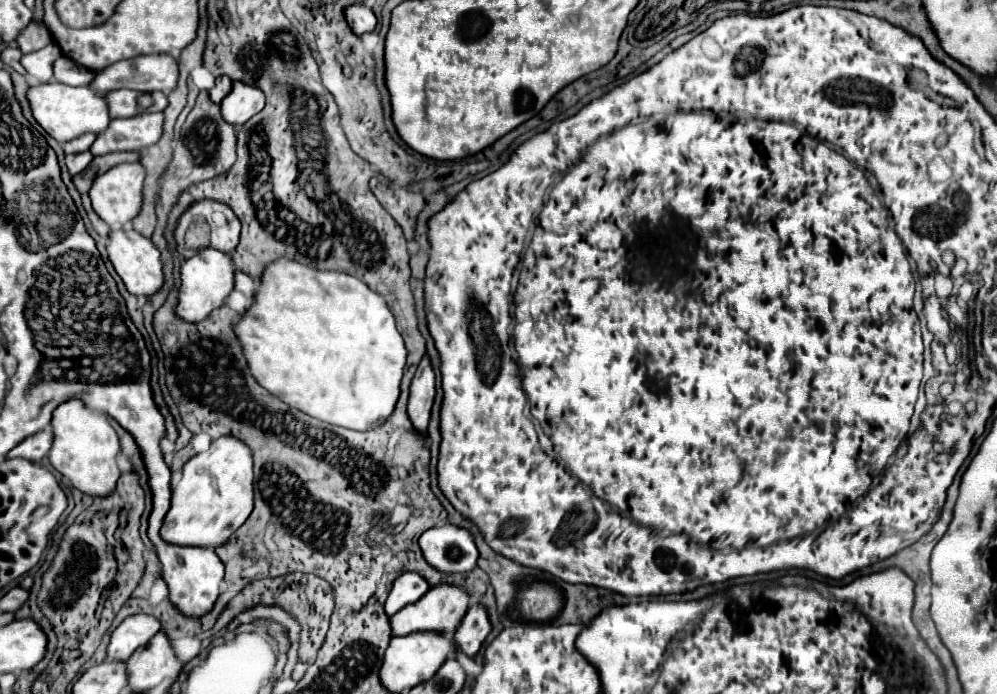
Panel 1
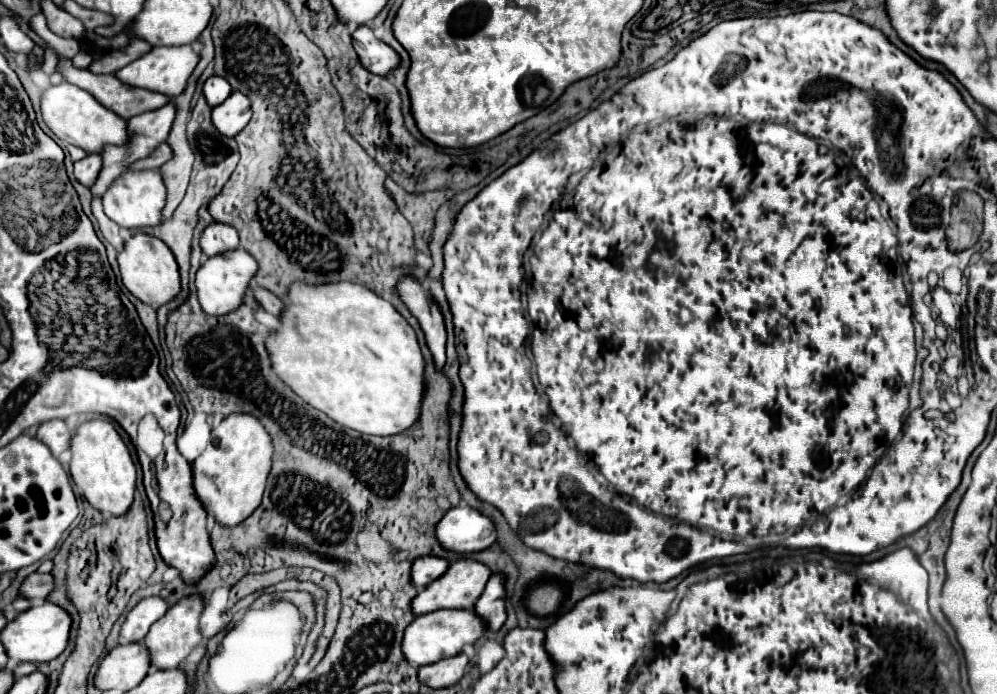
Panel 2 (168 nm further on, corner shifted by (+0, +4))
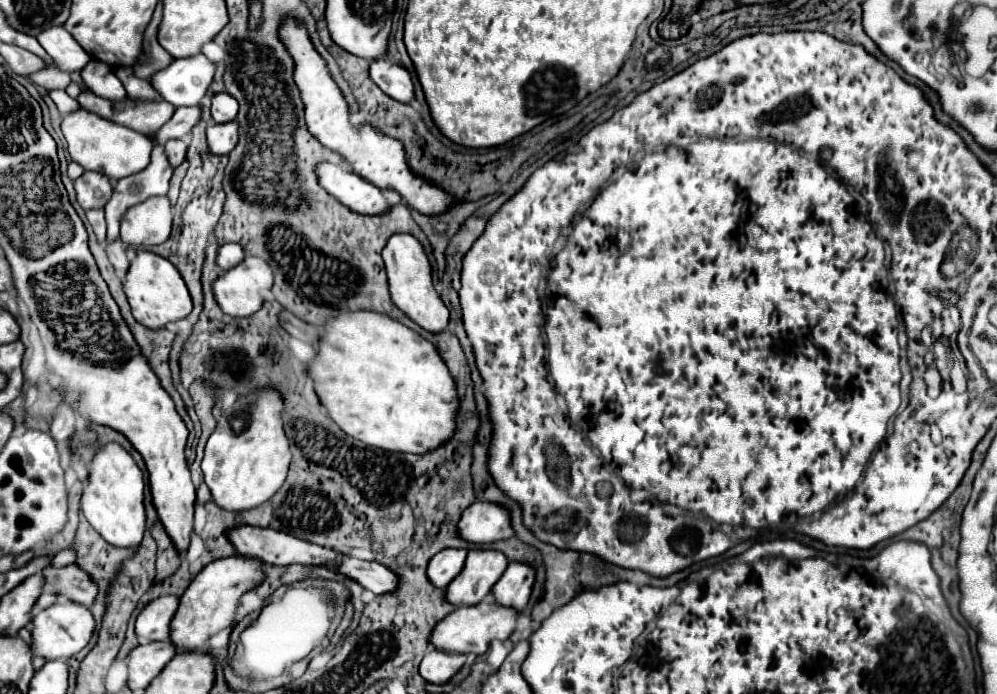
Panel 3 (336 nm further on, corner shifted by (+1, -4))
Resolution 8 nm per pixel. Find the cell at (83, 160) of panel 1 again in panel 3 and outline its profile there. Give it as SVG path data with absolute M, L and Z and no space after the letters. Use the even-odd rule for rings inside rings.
M85 172L75 182L75 190L77 190L77 202L85 212L105 208L105 204L113 196L111 180L105 174L97 174L97 172Z

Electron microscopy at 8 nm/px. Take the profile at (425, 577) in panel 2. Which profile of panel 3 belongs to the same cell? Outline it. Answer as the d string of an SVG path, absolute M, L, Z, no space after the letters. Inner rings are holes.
M445 548L445 550L441 550L429 562L429 568L427 568L429 580L437 588L447 588L451 584L451 580L463 570L465 556L467 556L467 550L463 550L463 548Z

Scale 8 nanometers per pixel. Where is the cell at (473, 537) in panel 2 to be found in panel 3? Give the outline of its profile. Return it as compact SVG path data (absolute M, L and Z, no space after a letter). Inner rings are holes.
M475 502L471 504L461 520L459 534L475 544L491 544L515 536L511 526L511 512L495 502Z

